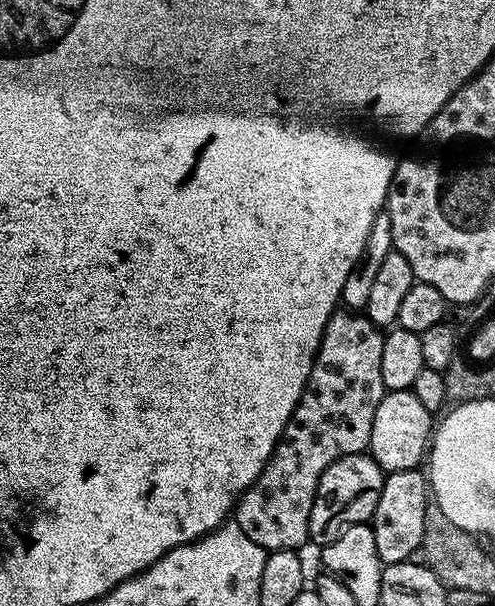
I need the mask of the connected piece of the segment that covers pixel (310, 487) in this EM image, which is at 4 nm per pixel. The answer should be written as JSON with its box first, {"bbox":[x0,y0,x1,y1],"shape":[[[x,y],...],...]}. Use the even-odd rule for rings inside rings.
{"bbox":[234,311,386,551],"shape":[[[337,311],[326,323],[304,394],[294,407],[276,443],[276,450],[261,471],[260,477],[241,495],[234,506],[234,524],[247,537],[254,539],[258,547],[266,551],[303,550],[303,545],[309,544],[310,511],[316,494],[316,484],[320,482],[322,471],[326,471],[326,467],[330,467],[334,459],[362,453],[368,449],[374,411],[378,411],[378,403],[386,392],[382,383],[383,342],[384,333],[364,315],[357,315],[352,311]]]}

